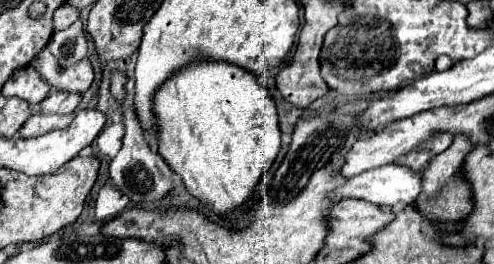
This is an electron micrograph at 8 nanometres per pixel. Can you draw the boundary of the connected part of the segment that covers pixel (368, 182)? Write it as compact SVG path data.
M390 164L350 178L330 192L330 200L340 202L342 198L356 198L380 206L396 206L398 202L412 204L420 194L420 184L422 172Z

